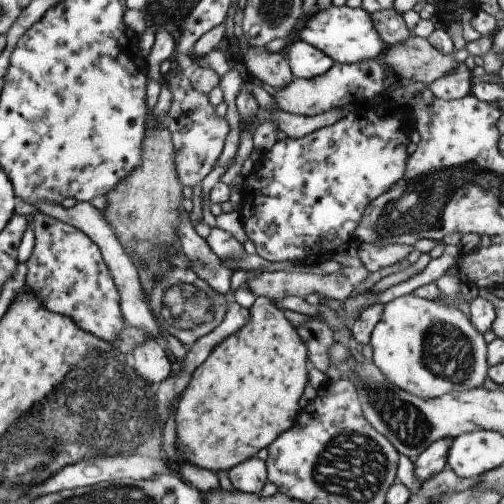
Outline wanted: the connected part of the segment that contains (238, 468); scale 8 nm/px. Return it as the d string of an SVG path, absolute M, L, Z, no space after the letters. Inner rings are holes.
M256 456L235 464L228 472L227 478L235 491L257 494L267 481L265 462Z

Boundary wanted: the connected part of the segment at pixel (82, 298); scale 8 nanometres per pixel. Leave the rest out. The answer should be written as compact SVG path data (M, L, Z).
M41 213L34 214L32 218L34 246L30 256L23 262L27 268L23 290L31 292L41 302L39 306L43 306L45 310L61 314L61 316L69 316L71 322L77 328L81 328L83 332L87 332L99 340L113 342L121 334L126 323L120 312L119 292L102 260L99 248L83 234L83 231L73 228L69 224L63 224L63 222Z

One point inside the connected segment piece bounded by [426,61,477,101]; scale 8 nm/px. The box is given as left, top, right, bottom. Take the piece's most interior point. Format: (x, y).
(454, 85)

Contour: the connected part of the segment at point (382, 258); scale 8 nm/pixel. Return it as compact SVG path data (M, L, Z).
M358 244L357 258L361 262L361 266L365 266L367 272L372 273L381 268L392 266L397 259L403 260L411 250L412 246L400 244L398 247L395 245L377 246L377 244Z

